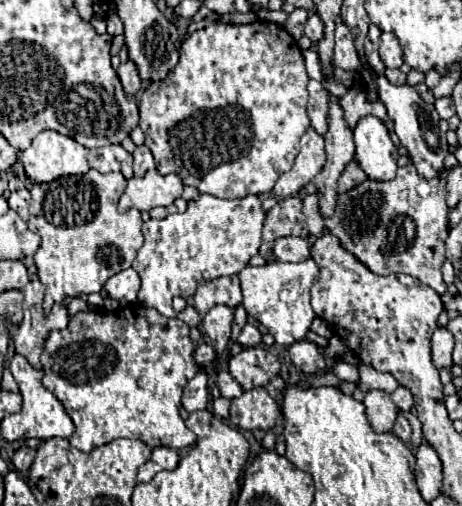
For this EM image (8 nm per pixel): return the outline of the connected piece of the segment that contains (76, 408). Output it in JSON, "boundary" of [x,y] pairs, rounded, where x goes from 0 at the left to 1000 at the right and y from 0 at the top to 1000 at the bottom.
{"boundary":[[[290,605],[251,617],[169,617],[152,625],[139,652],[104,664],[91,696],[95,763],[134,794],[156,826],[165,854],[152,877],[177,893],[195,893],[247,866],[290,866],[316,874],[325,885],[403,885],[424,874],[424,858],[403,846],[385,818],[385,794],[403,755],[433,731],[420,715],[420,680],[407,644],[385,628],[355,628],[329,609]]]}

